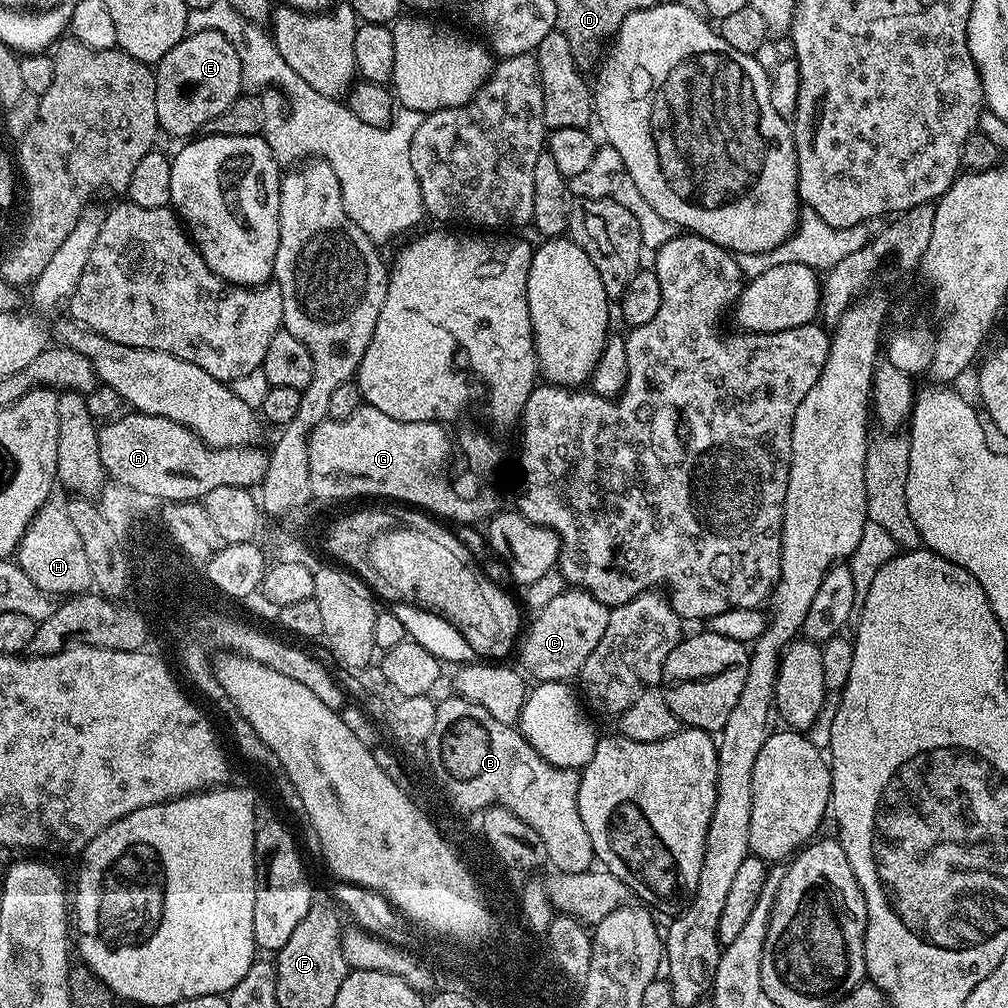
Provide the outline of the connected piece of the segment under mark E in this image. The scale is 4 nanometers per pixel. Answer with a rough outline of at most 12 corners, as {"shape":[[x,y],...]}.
{"shape":[[185,35],[155,65],[161,133],[195,137],[242,95],[238,50]]}

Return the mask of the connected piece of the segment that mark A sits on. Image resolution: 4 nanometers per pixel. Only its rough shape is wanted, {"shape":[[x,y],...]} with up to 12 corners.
{"shape":[[129,411],[98,431],[105,473],[159,502],[251,489],[257,446],[209,448],[184,424]]}

